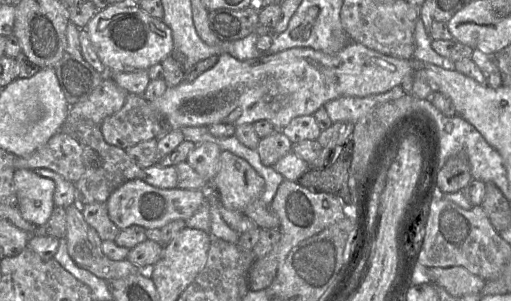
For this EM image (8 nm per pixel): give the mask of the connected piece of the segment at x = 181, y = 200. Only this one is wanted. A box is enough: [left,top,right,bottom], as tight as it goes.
[106,178,205,229]

